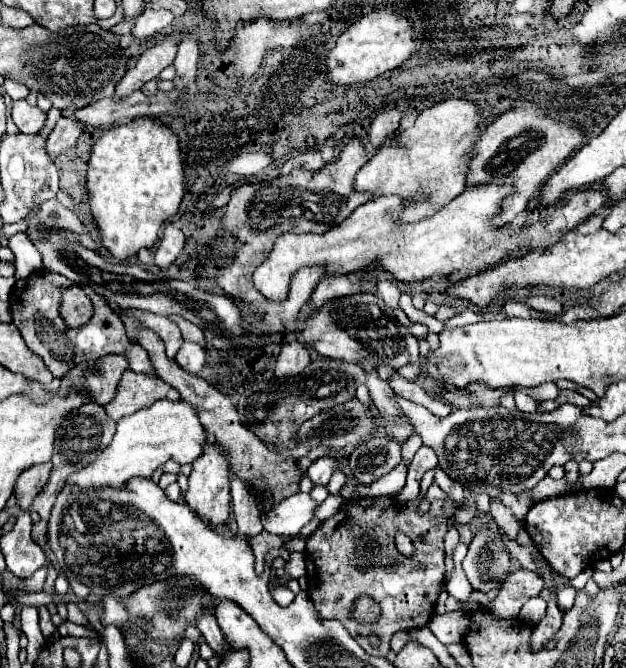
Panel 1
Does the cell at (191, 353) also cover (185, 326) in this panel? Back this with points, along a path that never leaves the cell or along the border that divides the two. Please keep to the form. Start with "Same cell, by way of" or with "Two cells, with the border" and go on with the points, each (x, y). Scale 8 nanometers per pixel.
Two cells, with the border (185, 341), (195, 342), (196, 344), (202, 346), (202, 348), (206, 351)

